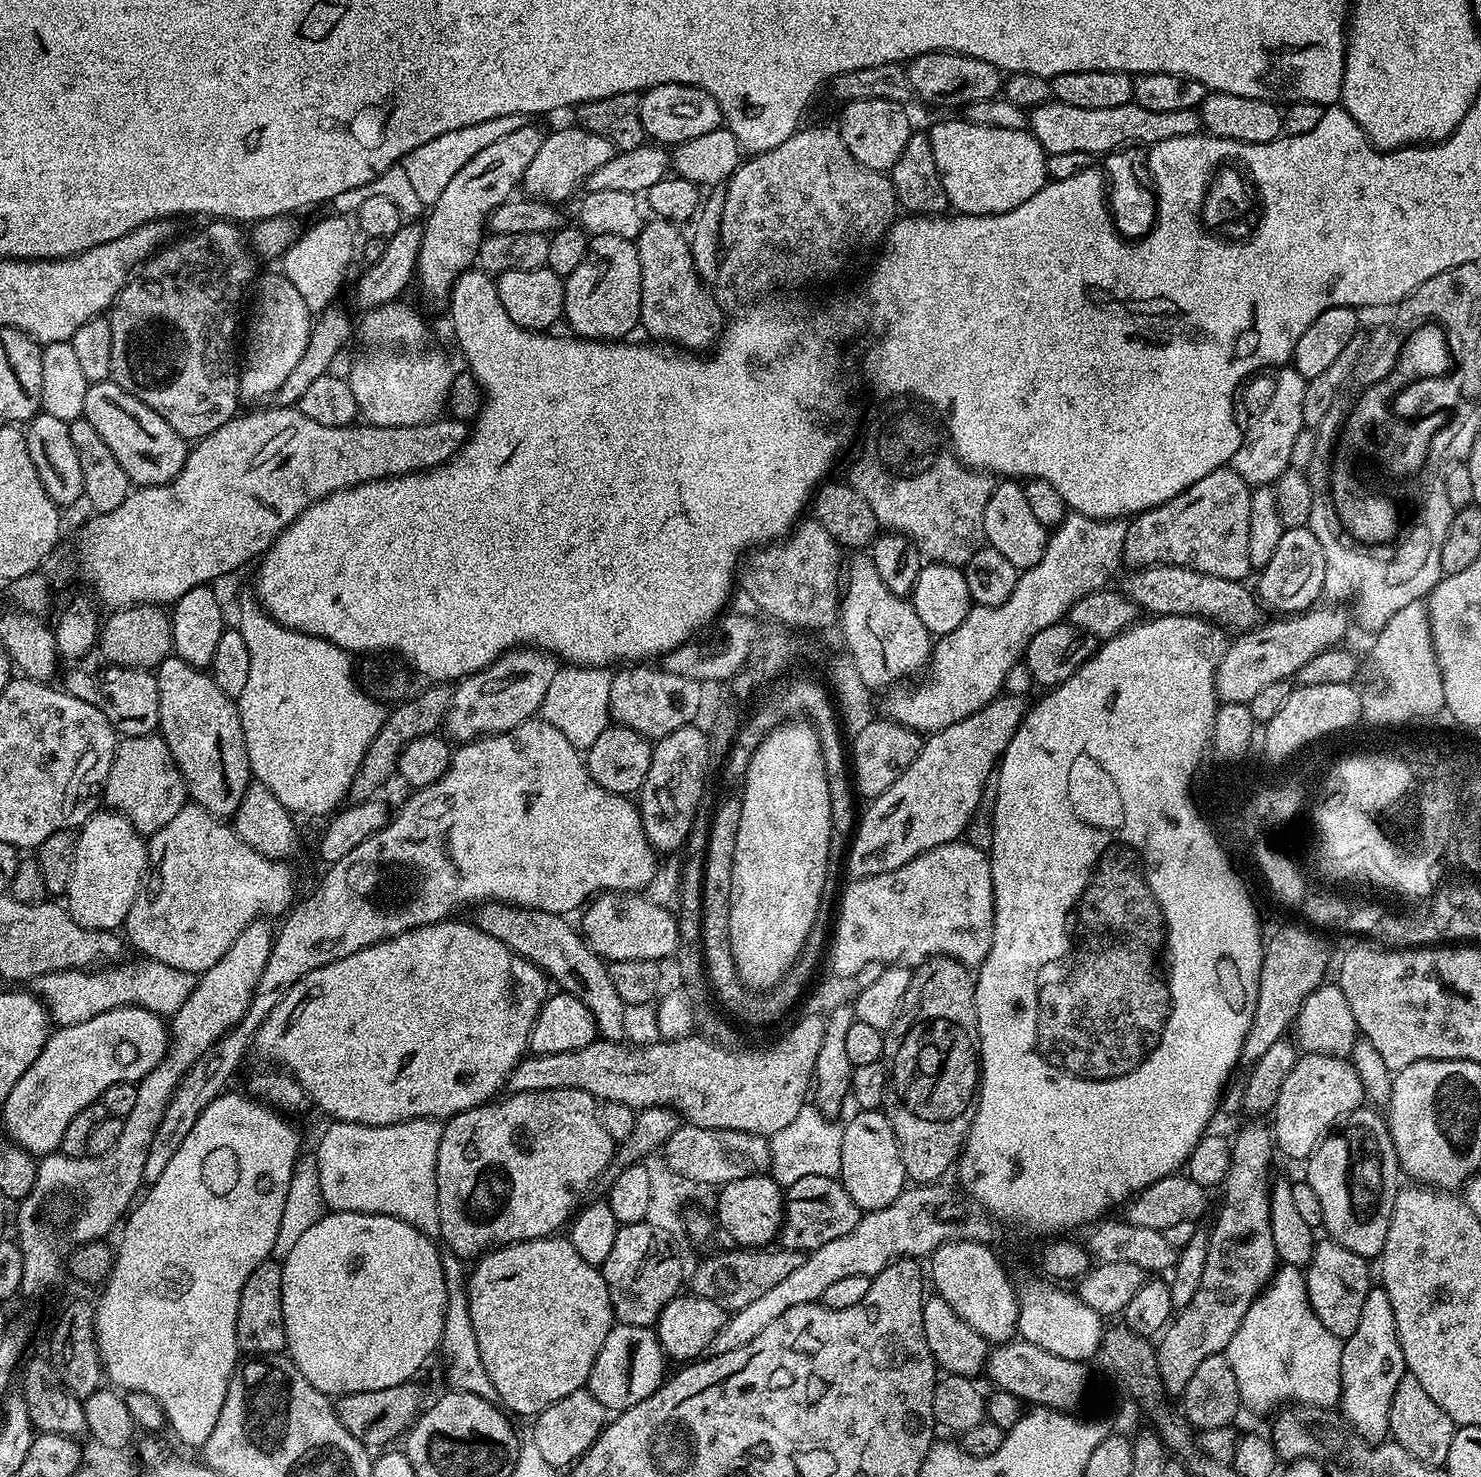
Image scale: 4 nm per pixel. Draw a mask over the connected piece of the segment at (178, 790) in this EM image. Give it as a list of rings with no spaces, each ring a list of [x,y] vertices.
[[[126,736],[117,743],[114,762],[110,766],[110,774],[102,789],[102,800],[111,811],[127,818],[141,834],[162,830],[162,826],[166,826],[166,822],[170,822],[170,818],[174,818],[174,814],[178,814],[178,810],[182,810],[184,805],[189,803],[190,797],[184,776],[178,770],[174,754],[170,754],[163,736]]]

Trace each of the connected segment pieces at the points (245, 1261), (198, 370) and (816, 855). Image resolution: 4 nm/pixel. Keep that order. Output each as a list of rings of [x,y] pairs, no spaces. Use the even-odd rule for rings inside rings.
[[[233,1090],[225,1091],[224,1095],[214,1098],[214,1102],[210,1102],[210,1106],[206,1106],[206,1108],[202,1110],[198,1122],[194,1122],[194,1130],[190,1130],[190,1134],[186,1134],[186,1139],[182,1141],[182,1146],[178,1146],[178,1150],[174,1150],[174,1154],[170,1158],[170,1163],[166,1165],[166,1170],[162,1170],[162,1178],[158,1178],[158,1182],[151,1185],[151,1187],[147,1189],[148,1193],[145,1191],[143,1195],[139,1197],[135,1207],[127,1213],[126,1219],[122,1224],[124,1233],[120,1236],[120,1245],[117,1246],[116,1244],[114,1248],[112,1271],[102,1284],[104,1293],[101,1294],[100,1301],[95,1301],[94,1304],[96,1310],[96,1345],[100,1351],[100,1362],[103,1375],[107,1377],[107,1379],[109,1376],[109,1378],[113,1380],[111,1383],[115,1385],[117,1389],[123,1390],[124,1392],[150,1394],[162,1406],[167,1427],[169,1429],[172,1427],[173,1430],[176,1431],[176,1436],[182,1443],[189,1444],[190,1447],[196,1449],[199,1449],[206,1442],[206,1438],[210,1438],[210,1433],[214,1430],[214,1422],[218,1422],[218,1414],[222,1414],[222,1402],[226,1402],[226,1390],[230,1386],[230,1378],[234,1374],[236,1365],[242,1356],[240,1347],[236,1341],[236,1315],[238,1314],[238,1302],[242,1298],[242,1286],[246,1282],[246,1278],[250,1278],[250,1274],[254,1274],[256,1267],[258,1267],[263,1260],[267,1260],[272,1256],[274,1238],[278,1238],[278,1226],[282,1223],[282,1206],[286,1206],[286,1194],[290,1190],[290,1178],[294,1174],[296,1161],[299,1160],[302,1155],[302,1149],[300,1149],[300,1132],[290,1121],[288,1121],[291,1119],[289,1119],[287,1115],[281,1114],[277,1109],[253,1098],[251,1095],[245,1094],[243,1091],[241,1091],[242,1093],[232,1091]]]
[[[212,222],[208,232],[201,236],[192,236],[189,240],[184,240],[181,244],[176,244],[173,248],[168,248],[165,252],[157,251],[151,258],[143,261],[140,273],[133,275],[120,290],[120,295],[116,298],[116,303],[110,309],[107,317],[112,331],[112,349],[110,350],[110,362],[112,363],[111,379],[118,385],[126,389],[134,398],[146,402],[150,410],[162,414],[174,430],[189,442],[195,442],[208,436],[218,426],[222,426],[226,421],[237,415],[239,404],[242,404],[240,394],[240,373],[238,371],[238,360],[232,357],[232,339],[236,336],[236,299],[240,296],[240,284],[244,284],[252,276],[252,260],[248,257],[248,252],[244,249],[244,240],[240,237],[240,232],[235,223],[232,222]]]
[[[804,718],[773,727],[752,756],[746,779],[744,796],[740,800],[738,842],[734,846],[730,944],[741,980],[753,990],[772,990],[800,957],[806,938],[819,917],[822,890],[830,875],[828,847],[834,833],[820,733]]]

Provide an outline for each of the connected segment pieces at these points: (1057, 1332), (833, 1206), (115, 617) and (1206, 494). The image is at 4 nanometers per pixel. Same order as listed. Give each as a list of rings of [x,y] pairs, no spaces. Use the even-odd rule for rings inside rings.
[[[1043,1283],[1034,1285],[1032,1292],[1026,1293],[1025,1296],[1023,1293],[1019,1297],[1020,1313],[1016,1323],[1019,1339],[1030,1342],[1050,1354],[1058,1354],[1058,1358],[1088,1362],[1092,1355],[1096,1356],[1101,1351],[1101,1340],[1106,1329],[1105,1321],[1094,1310],[1090,1310],[1090,1306],[1086,1306],[1086,1302],[1082,1302],[1075,1291],[1063,1292],[1060,1289],[1063,1287],[1055,1283]]]
[[[820,1174],[807,1175],[786,1188],[784,1198],[784,1223],[780,1225],[779,1247],[789,1248],[805,1254],[850,1234],[858,1226],[862,1213],[860,1207],[846,1194],[844,1185],[837,1177],[823,1177]]]
[[[132,604],[128,608],[115,609],[109,616],[112,617],[108,621],[106,619],[103,621],[98,633],[98,652],[108,659],[109,665],[154,670],[167,656],[173,655],[172,622],[169,613],[163,607],[154,604]]]
[[[1231,466],[1206,474],[1206,478],[1194,482],[1194,486],[1182,494],[1170,498],[1170,502],[1141,512],[1128,524],[1123,563],[1132,570],[1149,568],[1152,564],[1173,564],[1198,570],[1202,574],[1214,574],[1214,578],[1247,581],[1247,576],[1253,571],[1250,566],[1251,497],[1252,488]]]

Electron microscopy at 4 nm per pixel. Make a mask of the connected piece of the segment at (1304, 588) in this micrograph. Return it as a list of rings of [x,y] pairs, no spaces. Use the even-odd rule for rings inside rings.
[[[1307,526],[1285,528],[1282,534],[1282,542],[1278,542],[1278,550],[1274,550],[1274,558],[1270,558],[1270,562],[1259,573],[1259,576],[1259,599],[1265,605],[1268,603],[1276,611],[1276,614],[1299,614],[1313,607],[1319,601],[1316,599],[1321,599],[1324,590],[1324,579],[1326,578],[1326,557],[1322,555],[1322,546],[1318,542],[1318,538],[1314,538],[1314,534]]]

